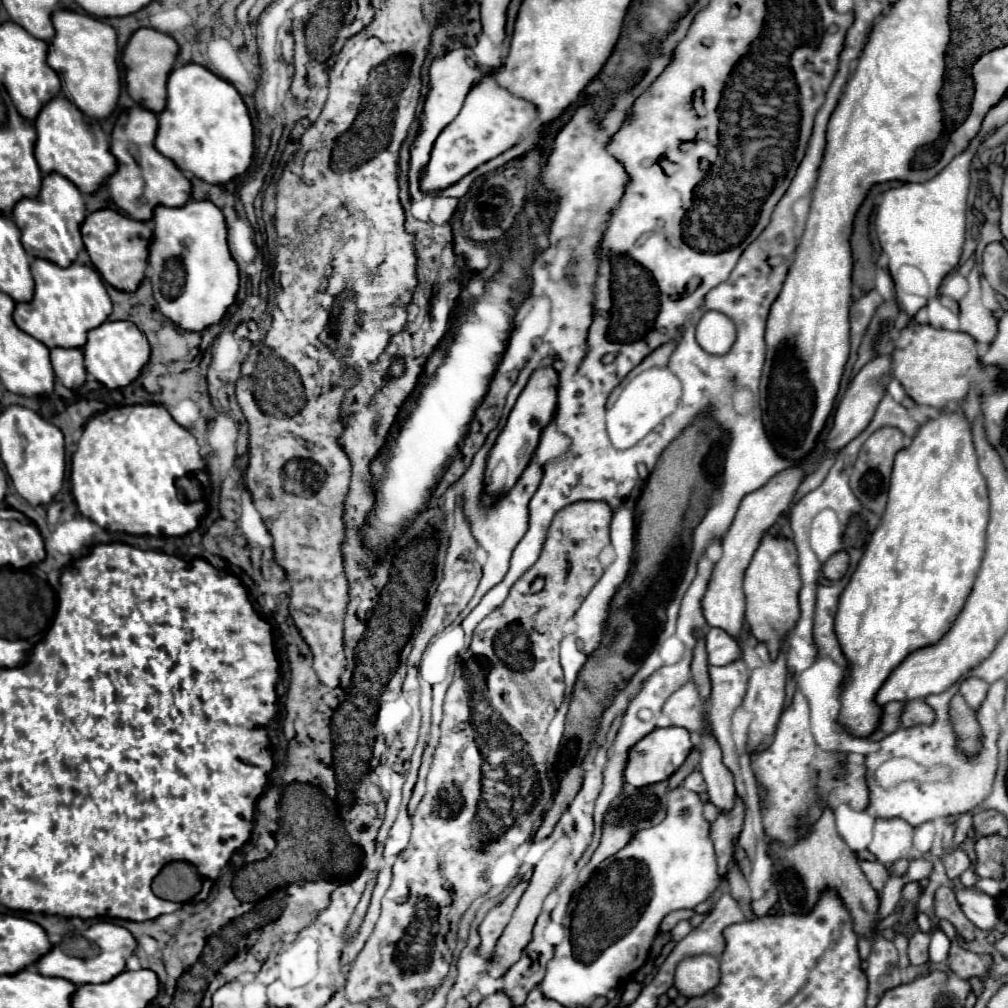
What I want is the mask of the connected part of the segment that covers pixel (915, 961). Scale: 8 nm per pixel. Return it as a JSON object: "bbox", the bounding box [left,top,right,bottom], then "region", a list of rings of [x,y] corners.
{"bbox":[908,933,930,965],"region":[[[914,933],[908,941],[908,957],[912,965],[924,965],[928,963],[928,945],[930,945],[930,935],[928,933]]]}

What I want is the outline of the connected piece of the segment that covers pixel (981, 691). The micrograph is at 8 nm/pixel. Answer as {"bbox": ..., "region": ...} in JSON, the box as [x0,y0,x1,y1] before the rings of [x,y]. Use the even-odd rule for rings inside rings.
{"bbox":[960,677,988,711],"region":[[[968,677],[960,683],[960,695],[966,699],[966,703],[976,711],[980,709],[980,705],[984,703],[986,699],[986,693],[988,693],[988,683],[978,679],[978,677]]]}

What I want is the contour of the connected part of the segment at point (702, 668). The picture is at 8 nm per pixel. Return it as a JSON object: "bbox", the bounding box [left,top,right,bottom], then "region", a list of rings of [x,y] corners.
{"bbox":[692,631,710,699],"region":[[[704,631],[698,633],[698,645],[694,649],[694,659],[692,659],[692,681],[698,687],[698,693],[702,699],[710,695],[710,675],[708,675],[708,659],[706,659],[706,647],[704,647]]]}

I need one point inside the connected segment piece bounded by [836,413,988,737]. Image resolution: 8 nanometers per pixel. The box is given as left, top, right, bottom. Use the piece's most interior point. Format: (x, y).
(920, 564)

